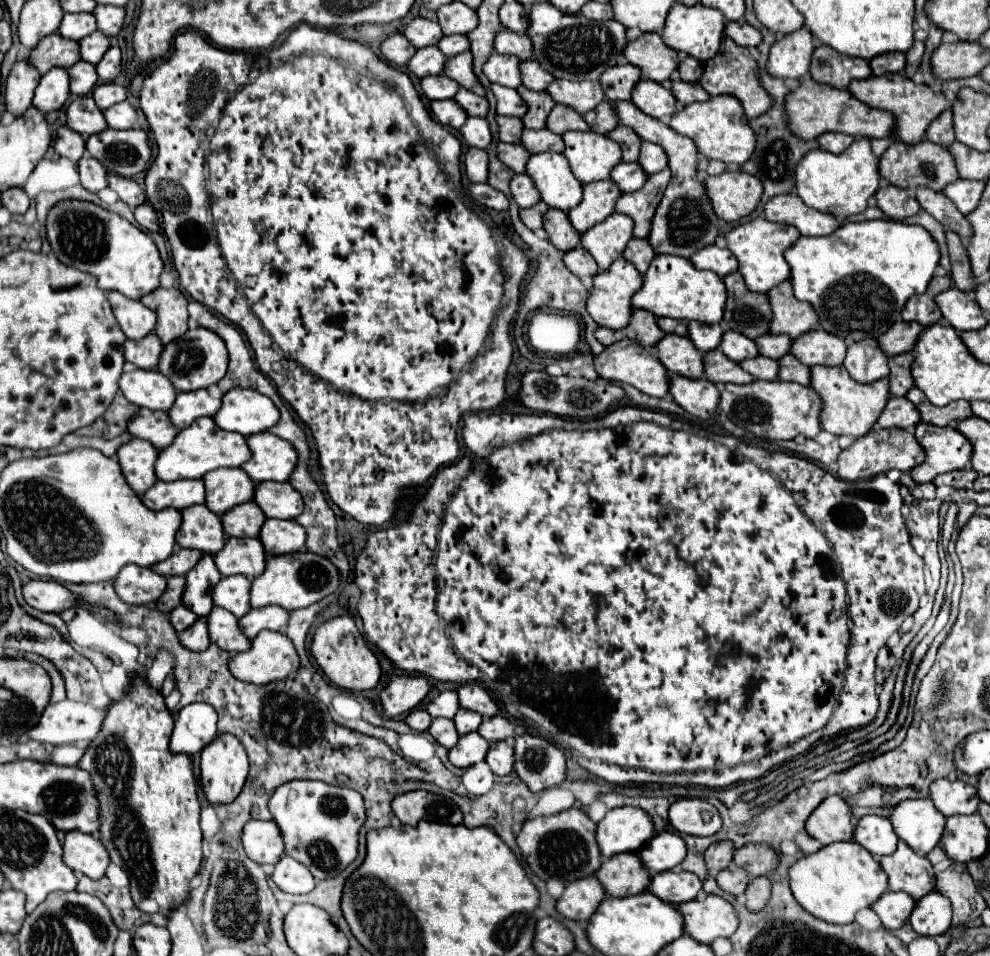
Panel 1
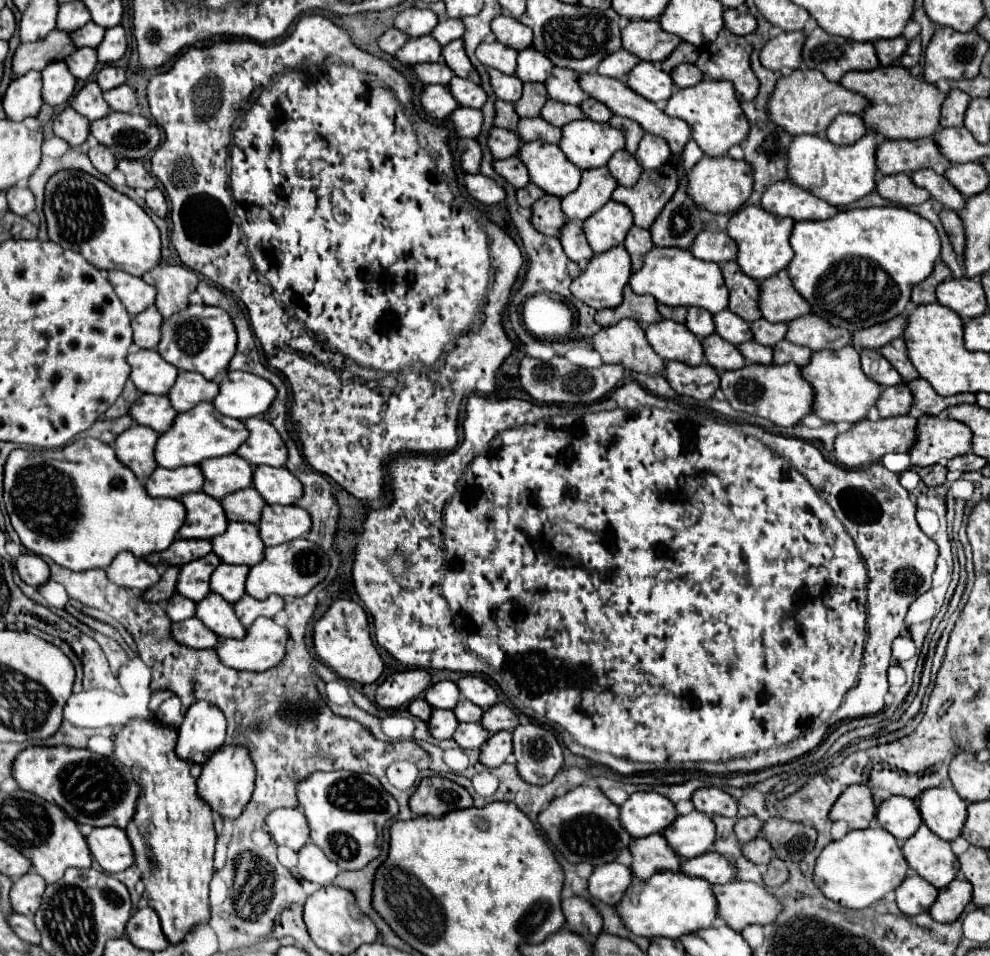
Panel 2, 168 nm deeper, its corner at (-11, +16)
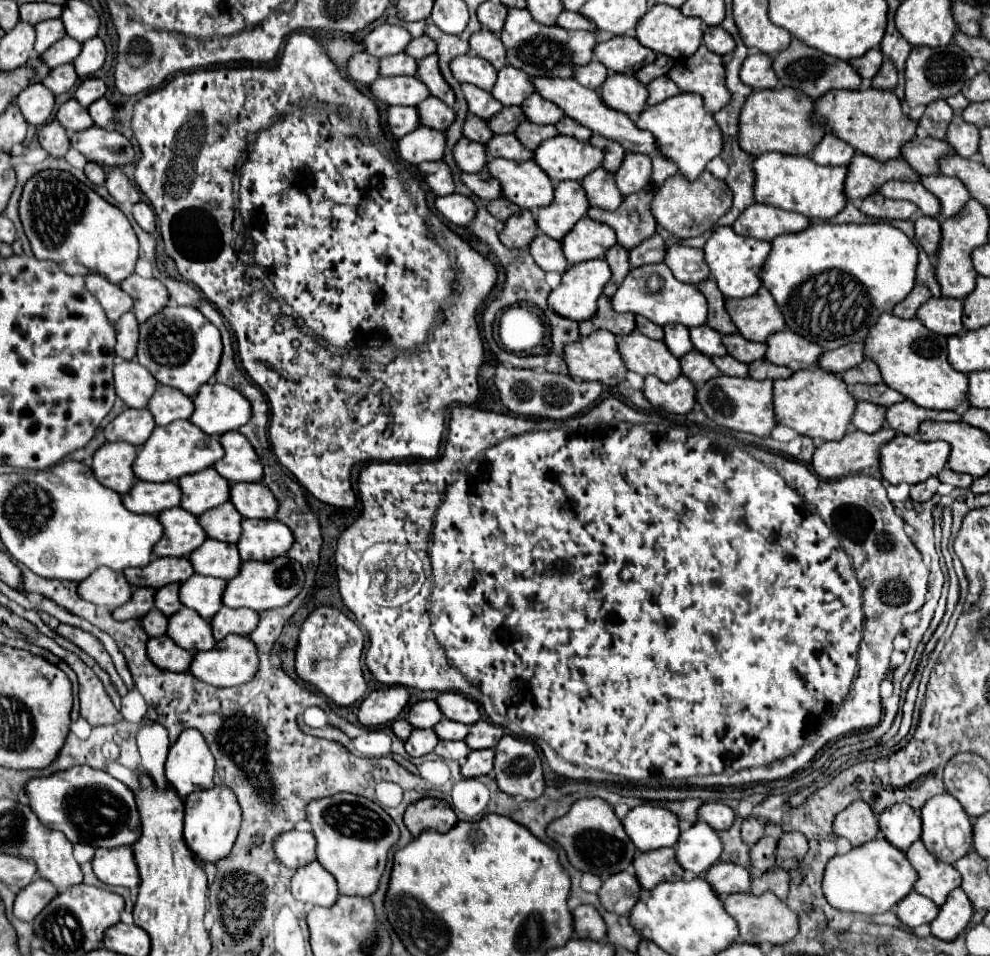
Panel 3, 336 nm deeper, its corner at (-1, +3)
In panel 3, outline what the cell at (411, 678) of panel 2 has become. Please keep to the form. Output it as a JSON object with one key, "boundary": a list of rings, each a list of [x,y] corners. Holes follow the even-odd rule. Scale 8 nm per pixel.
{"boundary":[[[385,687],[371,691],[359,707],[357,713],[359,723],[365,727],[391,723],[399,717],[407,701],[409,701],[409,693],[405,687]]]}

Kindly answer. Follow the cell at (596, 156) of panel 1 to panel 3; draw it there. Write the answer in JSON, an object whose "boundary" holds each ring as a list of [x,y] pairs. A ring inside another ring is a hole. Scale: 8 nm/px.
{"boundary":[[[557,135],[553,139],[543,141],[535,149],[535,163],[547,173],[553,183],[573,179],[581,181],[587,173],[601,167],[603,153],[601,149],[581,143],[573,137]]]}

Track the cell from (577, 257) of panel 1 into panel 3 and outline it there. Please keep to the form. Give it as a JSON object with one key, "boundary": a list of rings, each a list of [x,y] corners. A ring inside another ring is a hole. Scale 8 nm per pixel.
{"boundary":[[[543,233],[535,235],[535,239],[529,245],[529,253],[533,255],[535,263],[545,273],[549,273],[549,271],[563,273],[569,267],[567,259],[561,253],[561,243],[555,241],[555,239],[551,239],[551,237],[547,237],[547,235],[543,235]]]}

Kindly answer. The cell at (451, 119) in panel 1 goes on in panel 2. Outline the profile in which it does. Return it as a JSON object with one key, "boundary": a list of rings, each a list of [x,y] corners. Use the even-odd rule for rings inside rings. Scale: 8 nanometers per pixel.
{"boundary":[[[425,86],[425,92],[421,96],[421,106],[431,118],[445,120],[453,110],[459,108],[457,100],[453,100],[453,94],[447,86]]]}

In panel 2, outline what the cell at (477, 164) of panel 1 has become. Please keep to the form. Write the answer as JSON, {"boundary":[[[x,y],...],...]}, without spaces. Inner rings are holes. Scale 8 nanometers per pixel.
{"boundary":[[[461,138],[459,150],[461,150],[461,168],[467,174],[477,174],[481,168],[481,160],[483,160],[483,150],[479,142],[475,138]]]}

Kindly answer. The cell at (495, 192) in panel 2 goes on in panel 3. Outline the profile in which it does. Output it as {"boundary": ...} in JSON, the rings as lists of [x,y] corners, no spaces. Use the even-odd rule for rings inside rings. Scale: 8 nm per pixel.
{"boundary":[[[451,193],[447,197],[437,197],[435,199],[435,209],[445,217],[445,221],[453,225],[465,227],[473,217],[475,217],[475,205],[469,197]]]}

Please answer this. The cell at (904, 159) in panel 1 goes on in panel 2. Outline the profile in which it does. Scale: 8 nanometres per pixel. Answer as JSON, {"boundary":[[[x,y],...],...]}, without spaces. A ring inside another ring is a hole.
{"boundary":[[[933,138],[885,140],[877,148],[877,170],[881,174],[915,172],[921,168],[931,168],[945,174],[949,166],[951,162],[941,156],[941,150]]]}

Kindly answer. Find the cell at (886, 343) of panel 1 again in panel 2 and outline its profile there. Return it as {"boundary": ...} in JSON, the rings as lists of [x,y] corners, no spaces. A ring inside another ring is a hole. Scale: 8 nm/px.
{"boundary":[[[901,314],[893,320],[887,320],[887,324],[875,324],[873,328],[865,328],[861,332],[853,334],[853,344],[859,348],[881,348],[889,344],[889,340],[901,338],[905,332],[907,316]]]}

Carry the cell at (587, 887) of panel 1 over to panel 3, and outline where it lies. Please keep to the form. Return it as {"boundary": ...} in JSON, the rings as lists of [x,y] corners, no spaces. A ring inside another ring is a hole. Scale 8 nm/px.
{"boundary":[[[623,871],[603,881],[599,899],[607,911],[613,911],[617,915],[629,915],[629,911],[635,907],[639,899],[639,893],[641,893],[641,885],[637,877]]]}

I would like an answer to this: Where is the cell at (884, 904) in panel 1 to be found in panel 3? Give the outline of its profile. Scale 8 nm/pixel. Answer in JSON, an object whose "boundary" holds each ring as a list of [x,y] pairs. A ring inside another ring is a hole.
{"boundary":[[[911,891],[903,901],[897,903],[897,917],[909,929],[915,929],[923,923],[931,923],[937,917],[937,913],[939,913],[939,907],[931,899],[915,891]]]}

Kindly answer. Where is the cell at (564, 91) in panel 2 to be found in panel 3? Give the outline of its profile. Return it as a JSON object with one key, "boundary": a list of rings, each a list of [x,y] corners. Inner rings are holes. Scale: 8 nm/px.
{"boundary":[[[533,93],[531,97],[527,97],[521,103],[521,109],[525,117],[537,125],[555,125],[563,117],[563,111],[557,105],[551,105],[549,101],[541,99],[539,93]]]}

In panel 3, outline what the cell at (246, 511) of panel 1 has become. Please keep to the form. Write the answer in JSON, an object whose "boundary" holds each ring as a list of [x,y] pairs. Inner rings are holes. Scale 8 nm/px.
{"boundary":[[[231,501],[213,507],[211,511],[199,515],[199,525],[207,533],[209,539],[217,539],[223,543],[237,543],[241,537],[241,519],[239,511]]]}

